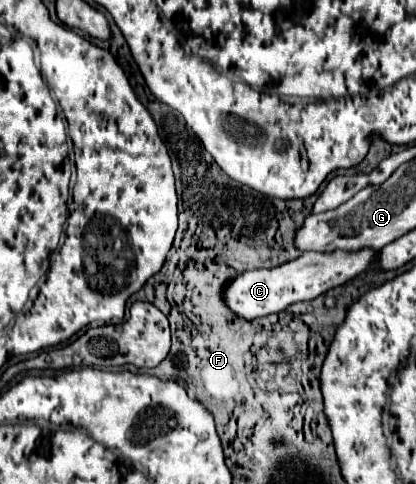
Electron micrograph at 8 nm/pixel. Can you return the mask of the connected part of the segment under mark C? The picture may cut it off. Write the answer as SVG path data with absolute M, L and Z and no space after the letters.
M363 247L361 251L339 251L339 249L329 253L307 251L301 257L281 267L247 271L241 277L233 279L225 287L225 301L231 307L231 311L243 319L255 319L255 317L265 317L269 313L279 313L293 303L313 301L315 297L327 293L329 289L339 287L345 281L357 277L359 273L367 271L373 265L377 255L379 251L371 247Z

